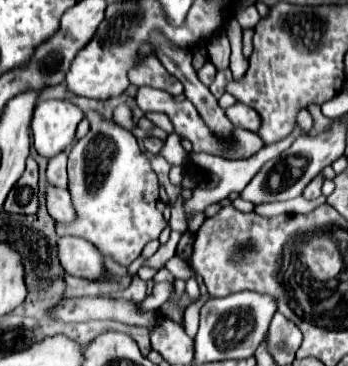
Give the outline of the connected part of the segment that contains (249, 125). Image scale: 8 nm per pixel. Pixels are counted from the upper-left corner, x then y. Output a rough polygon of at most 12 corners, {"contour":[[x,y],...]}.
{"contour":[[235,103],[227,113],[235,127],[259,131],[261,117],[255,109]]}

